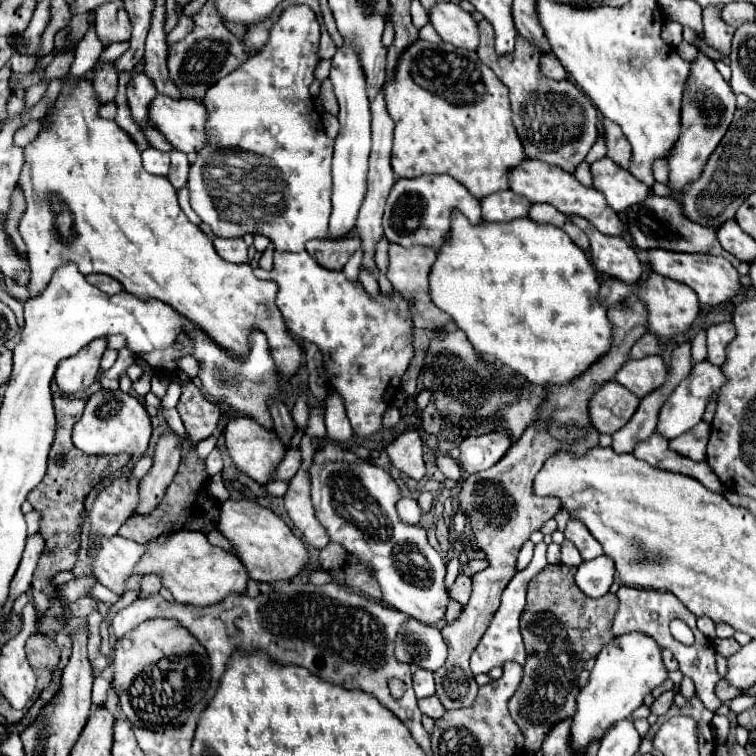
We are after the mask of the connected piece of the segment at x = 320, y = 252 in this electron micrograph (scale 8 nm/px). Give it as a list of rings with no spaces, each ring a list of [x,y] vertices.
[[[313,240],[309,242],[309,254],[327,270],[341,272],[351,254],[361,246],[361,242],[329,242],[325,240]]]

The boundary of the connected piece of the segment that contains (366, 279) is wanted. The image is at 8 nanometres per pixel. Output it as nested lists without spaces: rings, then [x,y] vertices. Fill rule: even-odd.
[[[361,270],[361,272],[359,272],[359,282],[361,282],[363,288],[371,294],[371,298],[377,298],[377,296],[381,294],[381,292],[379,292],[379,284],[377,284],[377,280],[375,280],[373,274]]]

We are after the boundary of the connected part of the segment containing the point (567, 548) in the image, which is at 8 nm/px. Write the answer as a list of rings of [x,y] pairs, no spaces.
[[[565,540],[565,542],[561,544],[561,562],[567,564],[567,566],[579,566],[579,564],[583,562],[579,550],[577,550],[577,548],[573,546],[573,542],[569,542],[569,540]]]

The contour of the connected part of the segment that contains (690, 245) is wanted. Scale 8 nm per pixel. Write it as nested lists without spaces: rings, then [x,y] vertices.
[[[649,192],[649,196],[627,208],[625,212],[625,222],[629,228],[629,234],[639,250],[651,250],[651,248],[665,248],[665,250],[675,250],[675,252],[701,252],[701,254],[721,254],[725,256],[741,274],[747,274],[749,264],[737,260],[733,254],[723,250],[723,246],[717,242],[717,236],[713,228],[701,226],[693,220],[689,220],[683,214],[683,206],[675,196],[659,196],[655,192]]]

